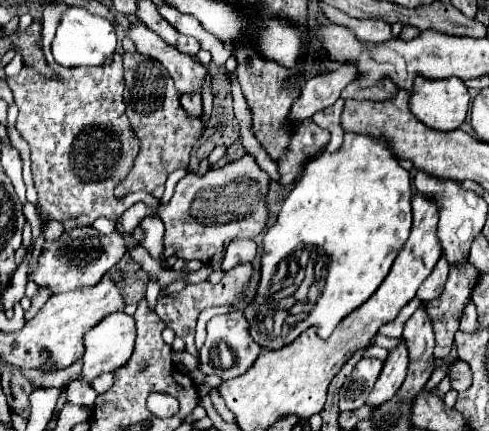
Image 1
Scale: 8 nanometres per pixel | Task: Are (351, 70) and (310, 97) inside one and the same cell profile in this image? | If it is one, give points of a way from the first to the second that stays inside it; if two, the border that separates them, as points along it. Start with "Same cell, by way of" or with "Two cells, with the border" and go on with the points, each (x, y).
Same cell, by way of (310, 87)

